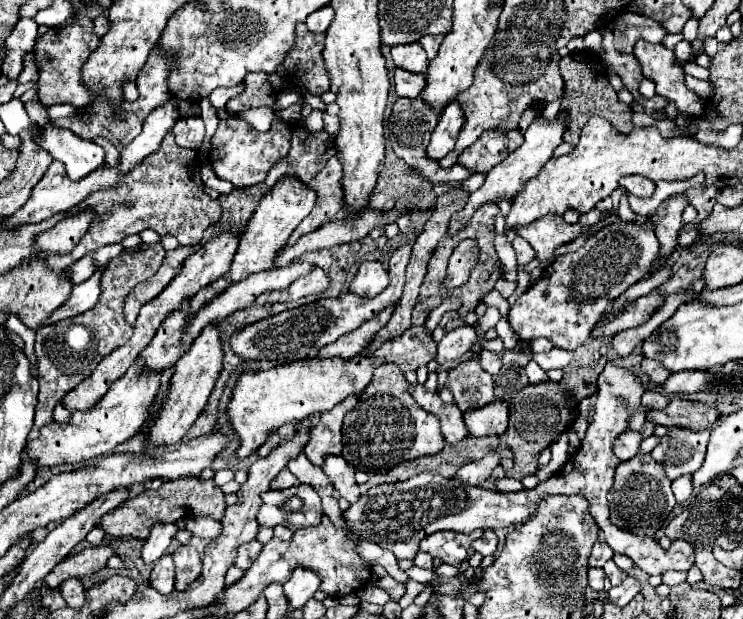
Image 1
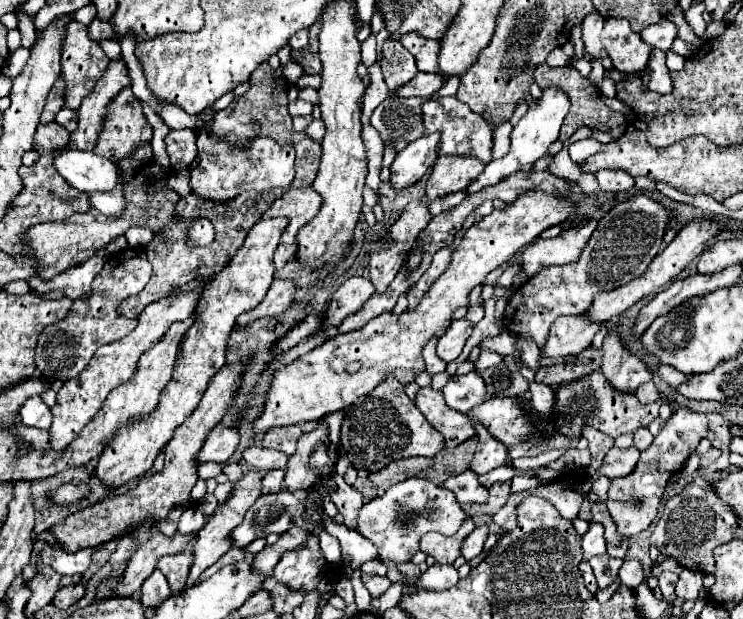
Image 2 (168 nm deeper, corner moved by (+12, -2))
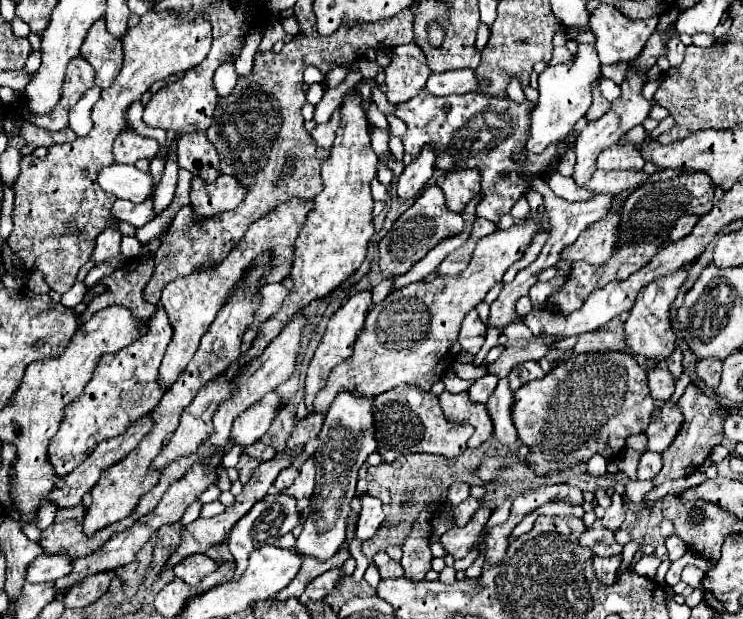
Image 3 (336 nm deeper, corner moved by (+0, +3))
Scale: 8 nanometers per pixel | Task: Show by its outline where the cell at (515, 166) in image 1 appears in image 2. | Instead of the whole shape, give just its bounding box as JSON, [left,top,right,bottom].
[466,88,570,194]

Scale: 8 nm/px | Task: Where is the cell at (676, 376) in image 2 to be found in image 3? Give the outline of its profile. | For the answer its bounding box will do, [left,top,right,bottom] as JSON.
[698,357,722,387]

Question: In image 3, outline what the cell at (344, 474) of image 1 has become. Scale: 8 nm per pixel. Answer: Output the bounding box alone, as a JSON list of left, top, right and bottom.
[356,495,384,541]

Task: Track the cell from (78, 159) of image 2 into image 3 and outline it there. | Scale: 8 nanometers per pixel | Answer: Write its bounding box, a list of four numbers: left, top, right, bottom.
[98,163,158,203]

